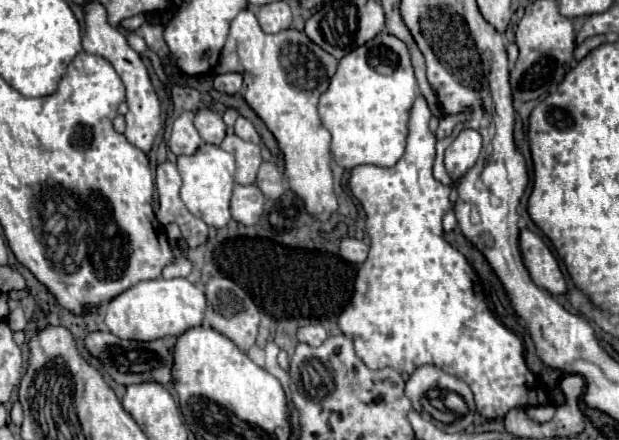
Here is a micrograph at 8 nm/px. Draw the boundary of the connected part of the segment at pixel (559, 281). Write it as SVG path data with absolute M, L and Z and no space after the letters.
M522 229L518 245L532 281L554 295L566 293L566 281L546 243L536 233Z

